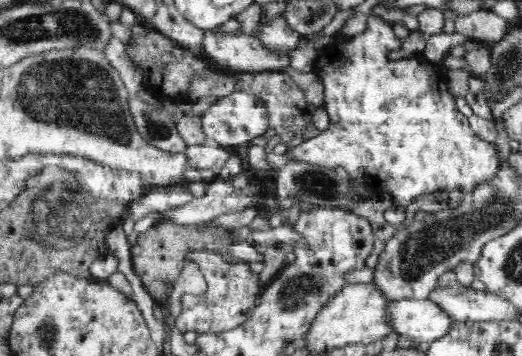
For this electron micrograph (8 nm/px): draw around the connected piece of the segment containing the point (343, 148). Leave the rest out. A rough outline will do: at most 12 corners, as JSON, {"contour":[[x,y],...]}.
{"contour":[[381,16],[315,59],[329,126],[287,148],[411,206],[503,159]]}

